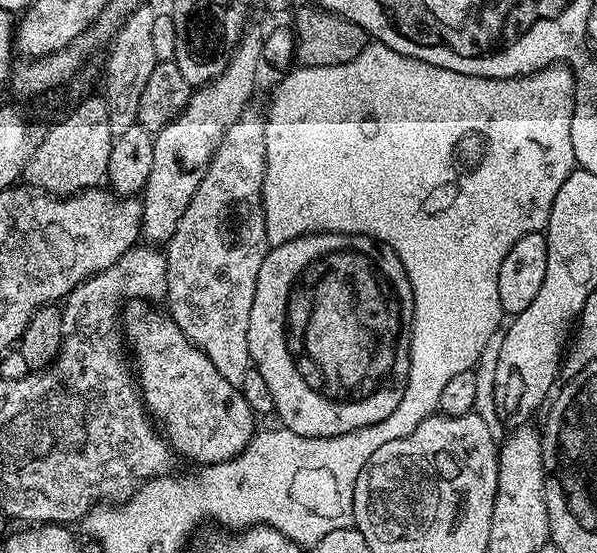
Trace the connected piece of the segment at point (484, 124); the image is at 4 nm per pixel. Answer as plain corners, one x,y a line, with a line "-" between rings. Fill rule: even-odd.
370,43
367,44
364,51
360,51
360,55
356,55
356,59
352,59
348,63
340,63
336,67
294,67
283,77
286,78
279,83
278,90
275,91
274,98
270,101
270,110
264,113
264,120
266,122
266,174
264,175
264,187
262,188
262,202
264,203
264,215
266,216
266,245
270,247
283,245
297,237
304,237
306,233
363,233
366,237
372,237
375,241
389,245
390,248
398,253
398,258
404,263
404,271
408,275
408,283
412,287
412,295
414,296
414,325
410,328
410,370
408,371
408,379
406,380
406,390
400,399
400,403
396,407
396,411
392,411
392,415
387,420
356,430
358,445
364,445
368,449
368,447
374,447
377,444
383,445
384,443
390,443
392,438
412,435
412,431
418,429
419,423
424,418
431,416
438,409
440,391
444,391
445,385
454,376
460,375
460,371
468,371
478,364
478,360
484,351
484,347
488,343
488,339
494,332
499,330
500,325
498,325
497,321
500,319
503,320
504,317
502,308
500,307
500,291
498,290
500,263
504,263
504,255
508,255
510,248
521,237
529,233
542,233
545,230
548,219
550,218
550,212
552,211
552,203
556,199
556,191
560,191
564,179
568,179
568,175
573,173
576,168
574,163
575,153
572,151
574,75
566,65
555,63
546,66
544,69
538,69
534,73
528,73
525,77
473,77
472,75
448,71
444,67
436,67
423,61
417,61
417,59
409,57
408,55
400,55
396,51
392,51
392,47
388,47
387,45

